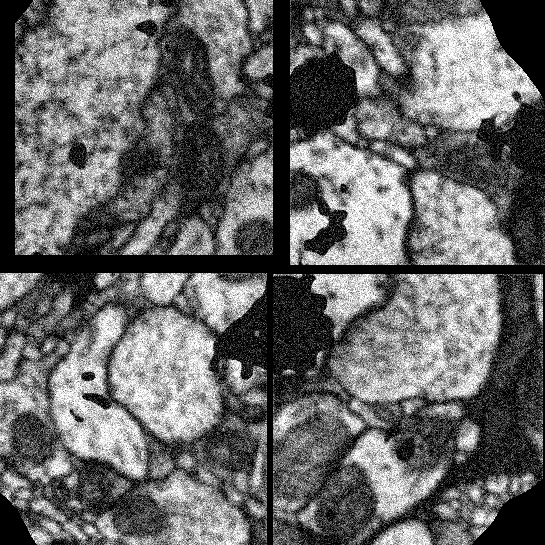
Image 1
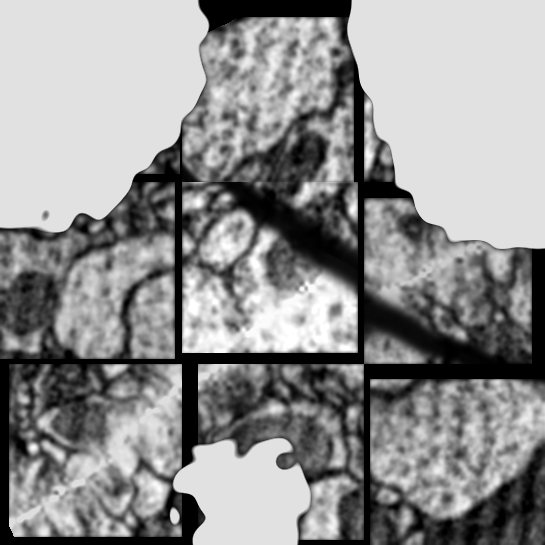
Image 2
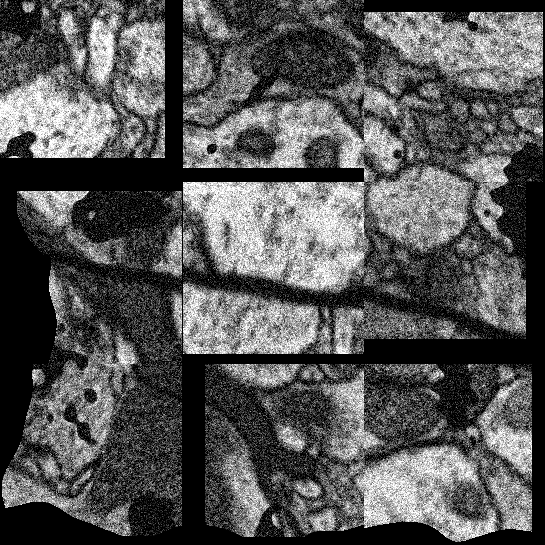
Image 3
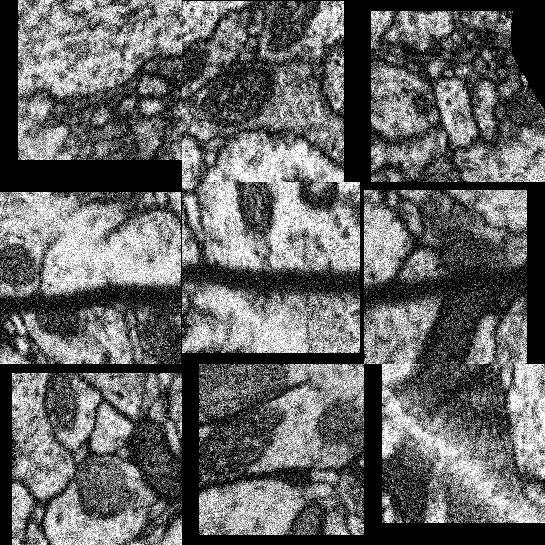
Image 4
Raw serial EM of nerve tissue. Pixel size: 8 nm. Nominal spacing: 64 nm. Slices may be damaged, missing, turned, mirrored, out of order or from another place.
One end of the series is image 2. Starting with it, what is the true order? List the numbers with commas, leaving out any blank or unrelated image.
2, 1, 4, 3

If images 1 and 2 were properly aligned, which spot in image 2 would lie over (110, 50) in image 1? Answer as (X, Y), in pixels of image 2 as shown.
(253, 97)

